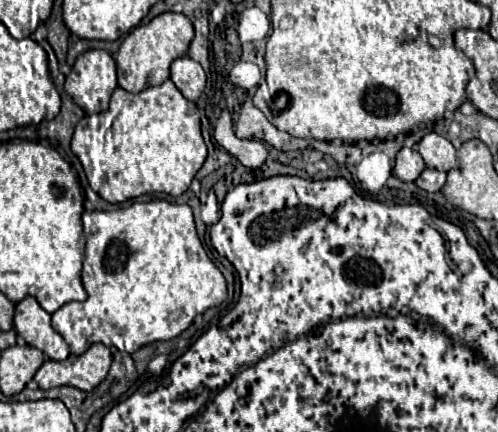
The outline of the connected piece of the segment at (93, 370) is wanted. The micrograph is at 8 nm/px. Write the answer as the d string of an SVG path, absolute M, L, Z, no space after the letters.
M92 344L82 356L68 356L64 362L44 360L34 374L40 388L74 386L78 390L94 390L108 374L113 356L104 344Z

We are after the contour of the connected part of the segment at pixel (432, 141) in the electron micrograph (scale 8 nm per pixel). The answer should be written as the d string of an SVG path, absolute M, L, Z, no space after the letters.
M436 132L426 134L420 142L418 142L418 152L424 158L428 168L434 170L454 170L458 168L458 160L456 160L456 150L452 146L452 142L446 136L440 136Z

